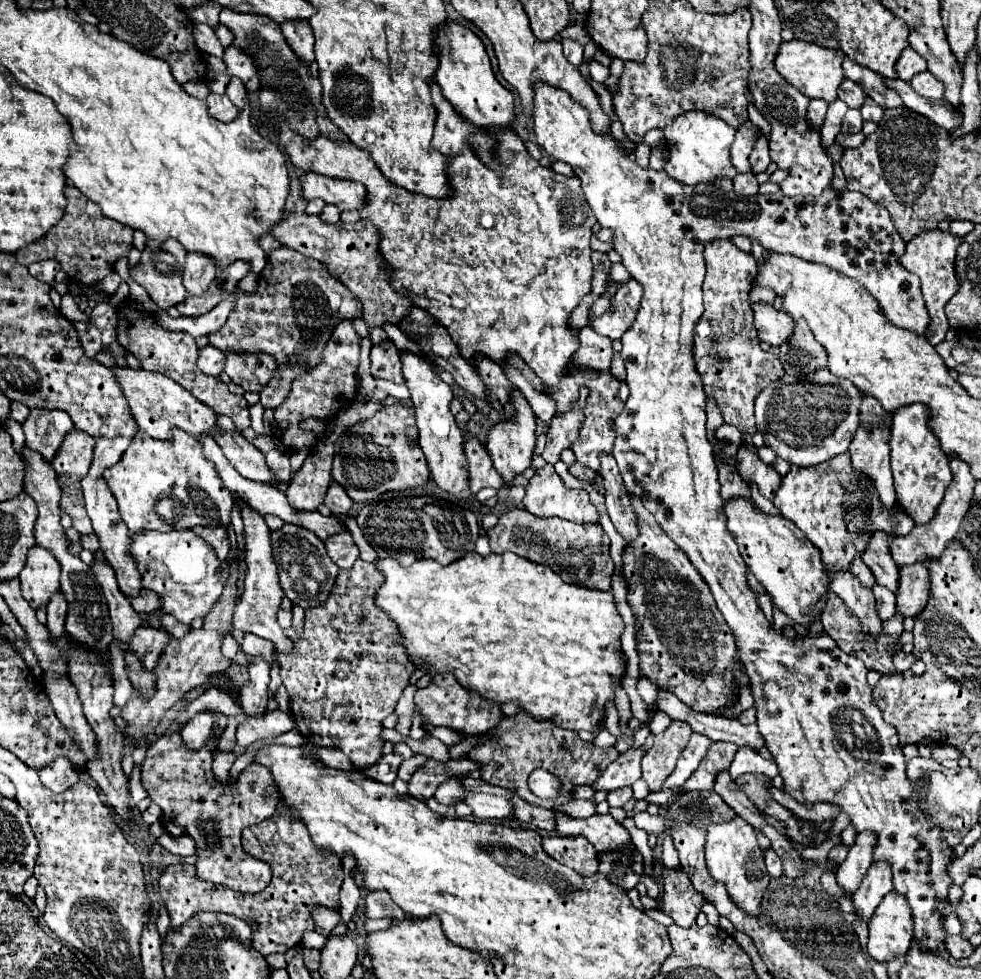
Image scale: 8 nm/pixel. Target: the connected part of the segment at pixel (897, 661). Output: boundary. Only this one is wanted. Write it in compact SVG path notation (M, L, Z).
M898 651L898 653L892 657L892 663L894 663L894 667L896 667L896 671L898 671L898 673L906 671L914 661L916 661L916 659L914 659L914 655L904 653L904 651Z

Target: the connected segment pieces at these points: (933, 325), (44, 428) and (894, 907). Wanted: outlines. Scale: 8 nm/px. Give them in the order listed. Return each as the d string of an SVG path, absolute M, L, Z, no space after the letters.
M940 229L924 231L922 235L908 241L906 253L898 259L900 265L906 271L920 277L922 297L926 301L926 309L928 309L928 315L930 315L930 327L926 329L926 339L932 345L938 345L940 341L944 341L944 335L948 331L948 319L944 315L944 305L958 291L958 281L956 281L956 275L954 275L954 257L956 257L956 249L958 249L960 243L962 243L960 237L950 235L950 233L942 233Z
M30 409L30 415L22 427L26 445L50 461L56 455L64 435L72 431L72 419L60 409Z
M890 891L870 921L868 953L876 961L904 957L912 941L912 915L906 899Z

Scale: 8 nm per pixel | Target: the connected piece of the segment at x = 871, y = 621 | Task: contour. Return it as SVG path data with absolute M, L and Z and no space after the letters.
M838 571L836 579L832 579L830 589L844 601L846 609L860 619L860 627L868 635L882 633L882 619L874 607L874 593L860 585L860 581L850 571Z

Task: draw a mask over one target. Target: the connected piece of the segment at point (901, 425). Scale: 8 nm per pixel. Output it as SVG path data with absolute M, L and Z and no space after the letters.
M922 403L900 407L894 413L892 429L890 429L890 449L892 449L892 473L896 487L898 505L916 521L916 525L928 523L944 495L952 479L952 471L948 467L948 455L942 451L938 437L930 431L930 409Z

